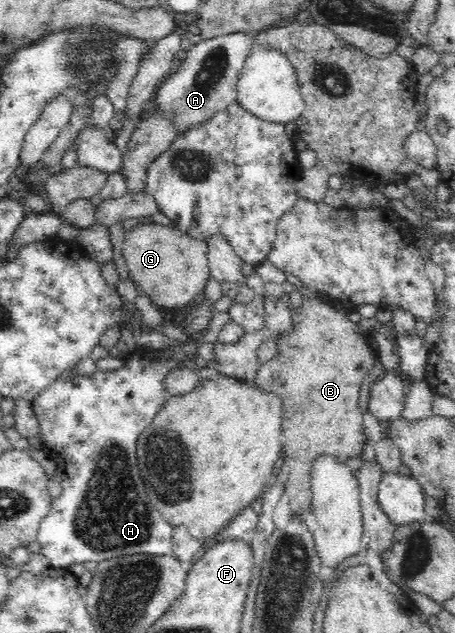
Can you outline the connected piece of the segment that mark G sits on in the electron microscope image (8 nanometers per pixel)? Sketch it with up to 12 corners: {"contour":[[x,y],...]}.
{"contour":[[175,226],[126,230],[122,255],[154,304],[188,306],[208,243]]}

